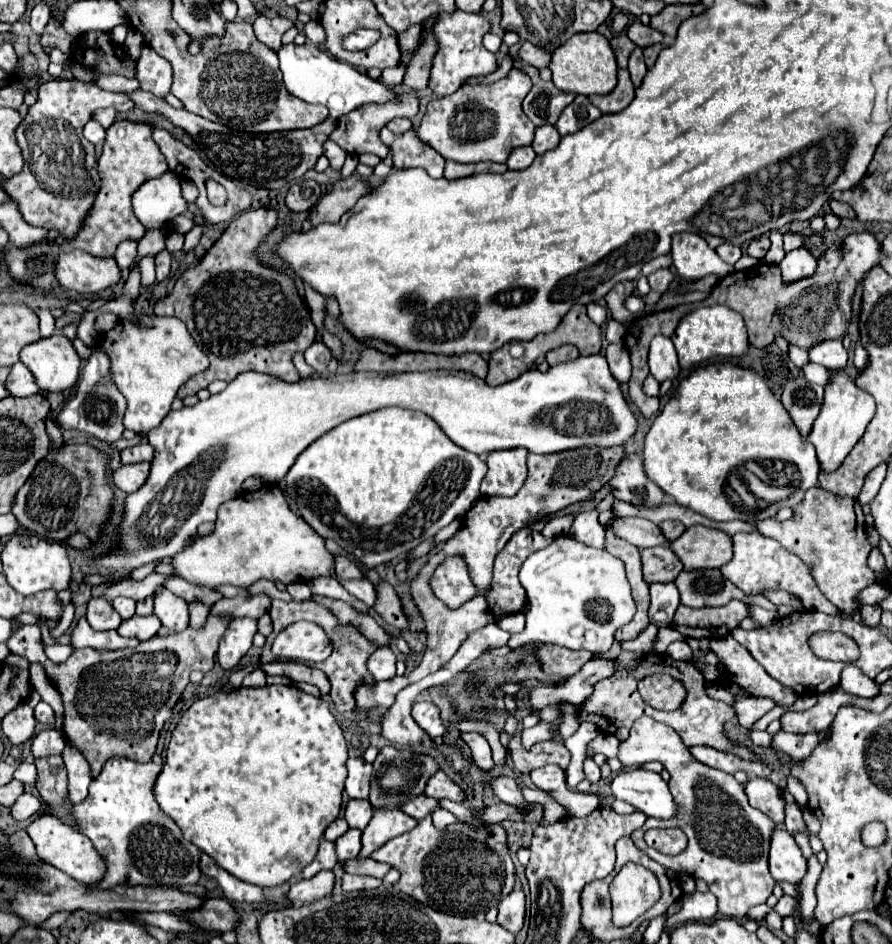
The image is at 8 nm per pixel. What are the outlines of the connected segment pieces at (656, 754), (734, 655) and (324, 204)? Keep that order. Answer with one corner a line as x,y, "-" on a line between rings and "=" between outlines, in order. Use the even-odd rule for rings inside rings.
649,716
635,720
629,738
619,744
617,758
623,766
641,764
643,758
659,760
671,774
669,790
677,790
677,794
673,794
677,804
675,816
669,820
647,818
645,824
631,834
639,850
643,850
651,860
659,862
667,870
683,870
697,878
705,876
709,890
719,900
719,912
723,916
743,920
749,908
765,904
775,886
767,860
771,836
777,830
777,824
763,812
749,806
743,784
739,784
731,774
695,764
691,760
689,748
679,740
679,734
675,734
671,726
661,724
-
653,828
681,828
689,838
687,848
677,856
665,856
649,848
643,840
643,834
=
717,636
709,640
709,650
717,654
732,683
749,690
753,696
773,698
781,706
789,706
797,700
791,688
783,688
783,684
771,680
771,676
763,672
763,666
741,644
735,644
731,636
=
353,172
347,180
339,180
331,186
331,192
327,192
315,208
309,212
309,220
313,226
319,226
323,222
339,222
339,218
349,212
359,198
367,196
371,192
371,186

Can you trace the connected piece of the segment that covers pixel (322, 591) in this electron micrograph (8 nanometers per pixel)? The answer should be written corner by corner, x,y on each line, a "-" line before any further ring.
317,576
315,580
309,582
309,588
313,594
319,594
319,596
331,596
331,598
339,598
339,600
345,600
349,602
355,610
361,610
361,612
369,612
369,606
363,604
361,600
357,600
355,596
351,596
343,586
339,586
339,582
331,576

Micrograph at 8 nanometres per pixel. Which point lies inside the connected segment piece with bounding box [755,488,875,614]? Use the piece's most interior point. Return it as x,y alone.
826,530

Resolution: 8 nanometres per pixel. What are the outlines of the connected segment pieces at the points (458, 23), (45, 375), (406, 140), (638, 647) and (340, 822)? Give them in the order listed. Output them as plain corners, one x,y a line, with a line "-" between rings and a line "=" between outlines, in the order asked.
457,10
453,16
439,14
439,20
435,24
435,34
439,38
439,52
433,60
431,80
429,80
429,88
437,96
449,96
457,92
469,78
487,76
497,70
495,54
487,52
487,48
481,44
481,38
487,32
489,32
489,22
483,14
467,14
461,10
=
61,332
27,344
21,350
21,362
33,372
39,388
47,392
73,388
79,378
81,358
73,342
=
383,128
381,138
385,146
391,148
395,168
423,168
431,178
443,176
445,158
439,156
439,152
435,152
431,146
421,144
421,140
415,138
413,130
405,134
393,134
=
649,624
637,638
633,638
631,642
623,644
623,650
627,652
635,652
637,656
645,656
651,652
651,646
655,642
655,634
657,634
657,626
=
337,818
335,822
331,822
329,826
327,826
327,830
325,830
325,840
331,840
331,842
335,842
339,836
343,836
345,832
349,830
349,824
345,822
345,818

